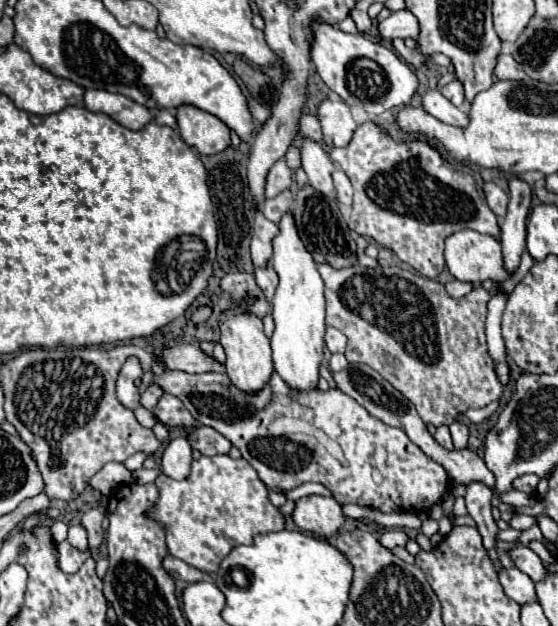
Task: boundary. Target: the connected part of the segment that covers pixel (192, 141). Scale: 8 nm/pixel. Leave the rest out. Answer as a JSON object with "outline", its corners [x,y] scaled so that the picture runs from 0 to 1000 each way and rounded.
{"outline":[[[323,169],[315,188],[326,224],[358,249],[380,249],[412,236],[412,204],[384,182],[348,169]]]}

